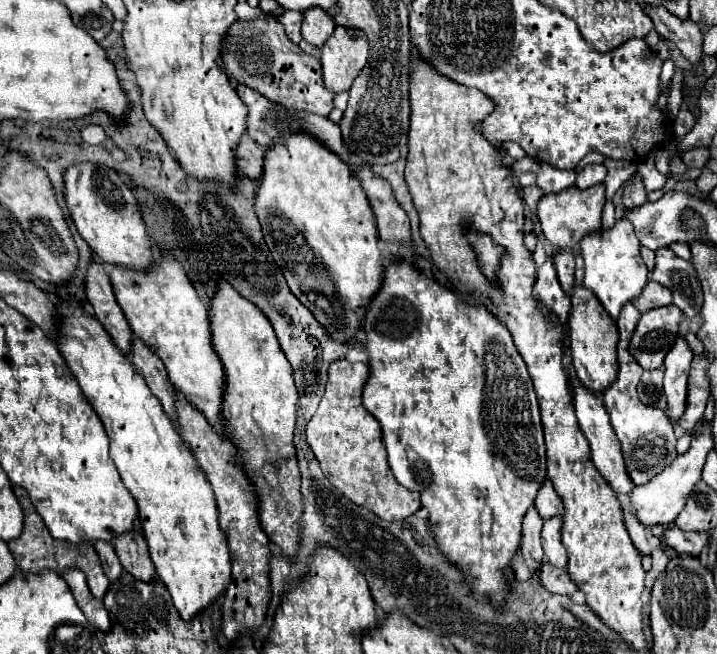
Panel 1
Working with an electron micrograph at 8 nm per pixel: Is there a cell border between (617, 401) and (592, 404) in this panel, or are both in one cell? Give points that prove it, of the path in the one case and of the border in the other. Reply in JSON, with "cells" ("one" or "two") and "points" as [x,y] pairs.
{"cells":"two","points":[[601,395],[606,410],[609,412],[611,425],[621,442],[626,470],[631,480]]}

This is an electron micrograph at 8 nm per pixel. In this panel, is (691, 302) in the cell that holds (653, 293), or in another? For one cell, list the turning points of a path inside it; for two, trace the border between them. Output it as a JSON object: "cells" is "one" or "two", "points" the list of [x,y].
{"cells":"two","points":[[649,279],[656,281],[657,283],[663,285],[663,287],[666,287],[667,289],[671,290],[673,296],[673,304]]}

